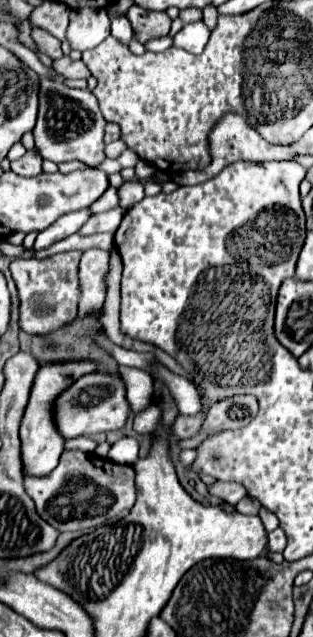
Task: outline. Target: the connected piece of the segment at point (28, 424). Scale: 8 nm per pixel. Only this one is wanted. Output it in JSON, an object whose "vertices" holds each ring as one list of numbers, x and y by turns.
{"vertices":[[68,362,68,364,46,364,40,366,34,386,32,386,32,394,30,394,30,402,26,406,26,414,22,418,22,426,20,426,20,442,22,442,22,468,26,476,46,476,50,474,60,460,60,454,64,450,64,438,58,434,54,422,52,422,52,404,56,400,56,396,68,388,78,376,94,372,96,364,92,362]]}

